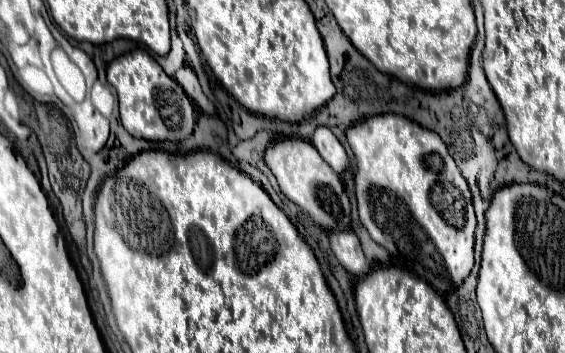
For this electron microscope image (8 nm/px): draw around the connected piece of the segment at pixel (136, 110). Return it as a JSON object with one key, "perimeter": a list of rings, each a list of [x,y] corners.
{"perimeter":[[[133,49],[113,59],[107,67],[107,81],[117,91],[121,123],[133,137],[147,141],[183,141],[193,133],[195,109],[191,99],[175,79],[161,71],[147,51]]]}

